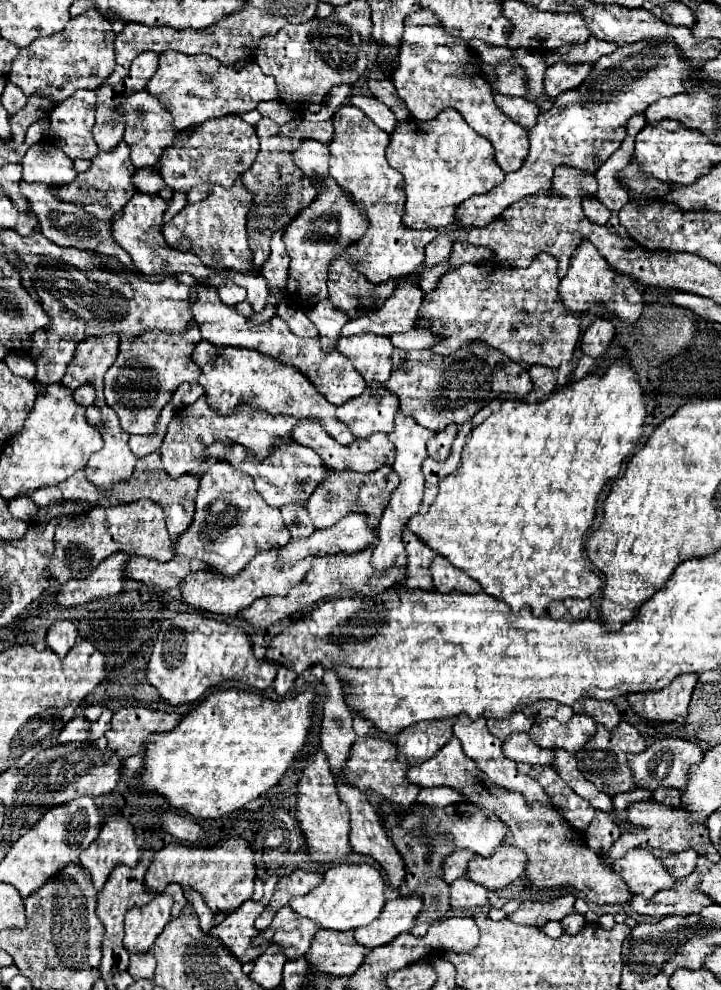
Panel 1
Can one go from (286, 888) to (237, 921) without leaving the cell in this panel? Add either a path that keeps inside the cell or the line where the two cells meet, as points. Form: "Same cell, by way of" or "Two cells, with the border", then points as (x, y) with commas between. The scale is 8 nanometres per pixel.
Two cells, with the border (258, 932), (254, 926), (255, 919), (265, 910), (265, 907), (271, 900), (275, 887), (279, 882), (280, 875)

